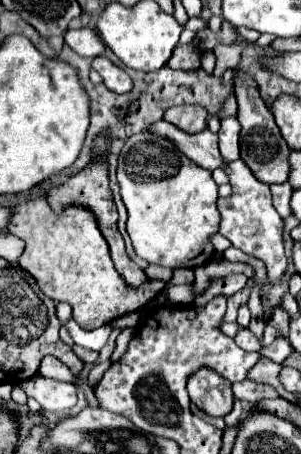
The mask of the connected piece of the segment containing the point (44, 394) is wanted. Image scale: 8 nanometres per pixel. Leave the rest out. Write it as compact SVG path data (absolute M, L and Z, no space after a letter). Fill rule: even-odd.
M32 377L17 384L28 397L40 402L44 411L62 413L76 403L76 389L72 383L52 381L46 377Z

